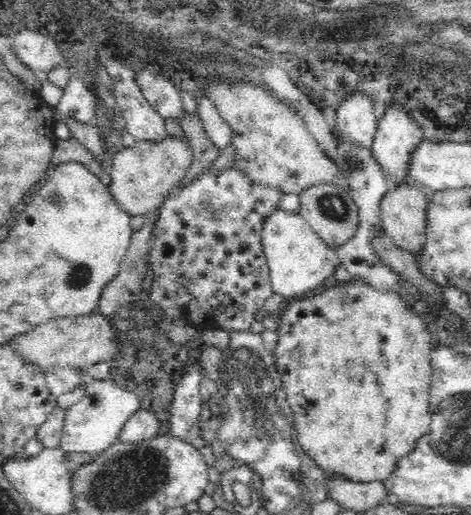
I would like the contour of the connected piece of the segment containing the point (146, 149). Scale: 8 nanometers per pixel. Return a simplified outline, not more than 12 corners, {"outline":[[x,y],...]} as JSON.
{"outline":[[185,134],[135,141],[113,160],[111,195],[157,211],[187,175]]}

